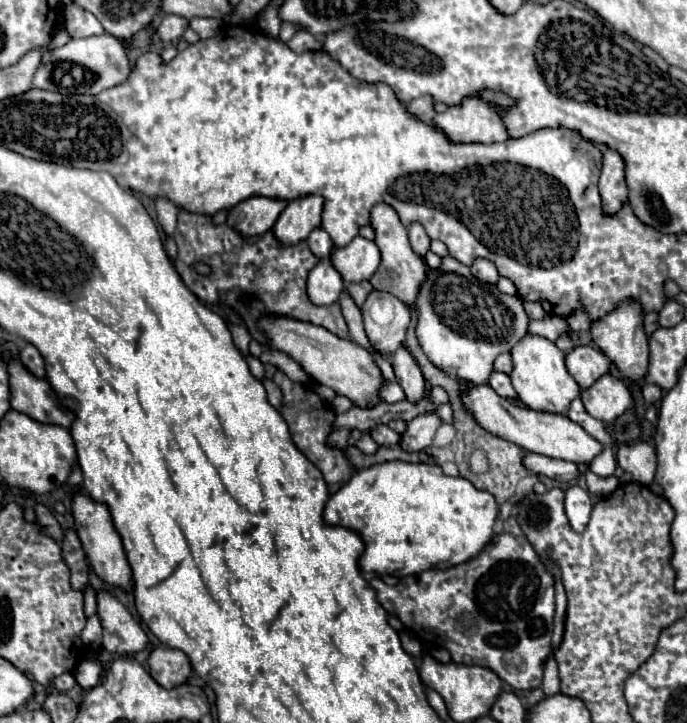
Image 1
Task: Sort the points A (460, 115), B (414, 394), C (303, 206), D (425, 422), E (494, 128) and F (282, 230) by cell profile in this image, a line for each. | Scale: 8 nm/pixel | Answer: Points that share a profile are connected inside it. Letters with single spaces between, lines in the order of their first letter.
A E
B
C F
D

